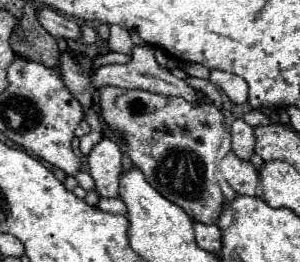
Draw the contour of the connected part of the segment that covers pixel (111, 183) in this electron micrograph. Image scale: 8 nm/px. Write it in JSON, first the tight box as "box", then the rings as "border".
{"box":[87,139,121,197],"border":[[[101,139],[87,157],[89,175],[95,181],[95,191],[99,197],[117,197],[121,167],[121,149],[109,139]]]}

